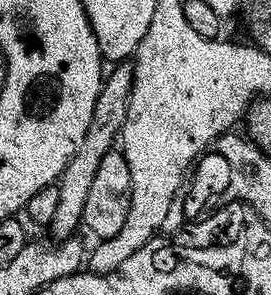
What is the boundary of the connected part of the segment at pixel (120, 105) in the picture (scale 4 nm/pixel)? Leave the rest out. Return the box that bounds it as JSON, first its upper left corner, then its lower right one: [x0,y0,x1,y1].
[48,63,134,241]

